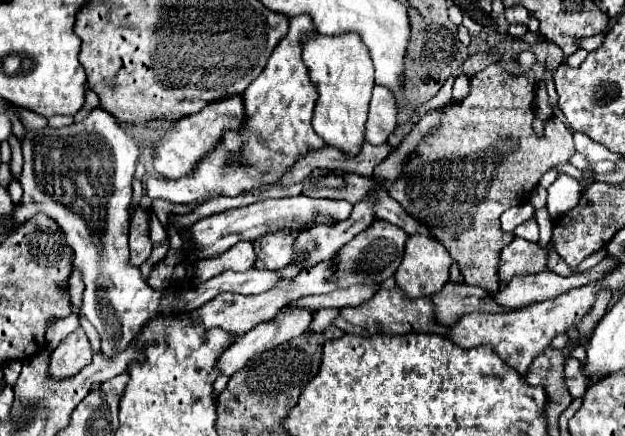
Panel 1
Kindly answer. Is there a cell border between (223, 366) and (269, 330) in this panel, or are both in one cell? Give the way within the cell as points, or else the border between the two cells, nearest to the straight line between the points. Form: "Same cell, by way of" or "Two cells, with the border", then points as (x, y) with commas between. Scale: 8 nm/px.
Same cell, by way of (262, 338)

